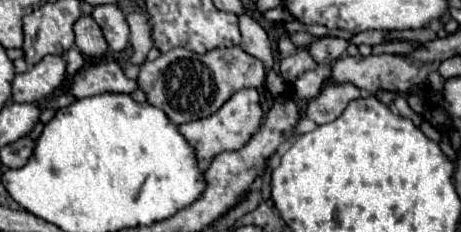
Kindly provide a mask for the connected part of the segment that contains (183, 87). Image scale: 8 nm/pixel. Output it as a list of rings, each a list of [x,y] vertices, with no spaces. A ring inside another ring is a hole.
[[[230,47],[228,51],[208,51],[208,53],[194,53],[188,49],[172,49],[170,63],[166,65],[162,59],[146,61],[138,73],[138,87],[146,93],[150,105],[160,107],[172,123],[182,125],[194,119],[204,119],[216,113],[232,93],[244,87],[260,87],[264,83],[266,69],[260,59],[244,53],[238,47]],[[170,87],[170,103],[166,97],[166,89]]]

